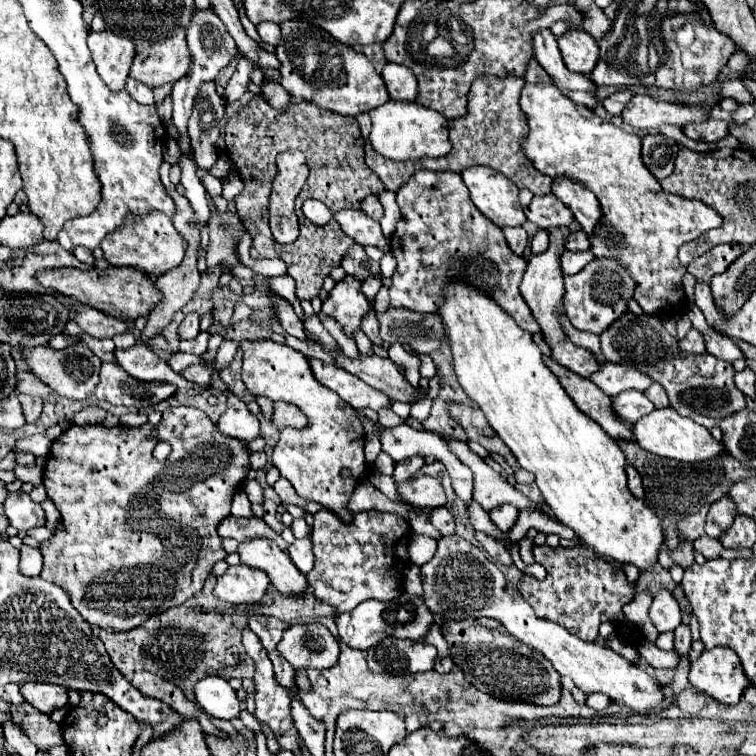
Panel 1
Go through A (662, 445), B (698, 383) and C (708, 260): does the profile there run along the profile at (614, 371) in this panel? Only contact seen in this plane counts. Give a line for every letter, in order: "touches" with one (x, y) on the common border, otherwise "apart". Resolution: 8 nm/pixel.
A: apart
B: touches (633, 368)
C: apart

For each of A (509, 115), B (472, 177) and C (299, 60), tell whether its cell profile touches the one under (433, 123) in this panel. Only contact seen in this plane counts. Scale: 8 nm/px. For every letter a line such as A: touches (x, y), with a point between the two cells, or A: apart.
A: touches (449, 139)
B: apart
C: touches (378, 106)

